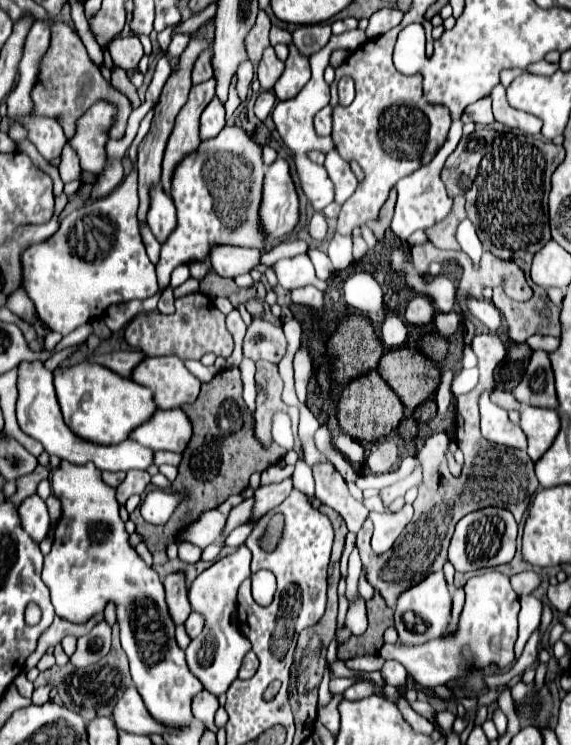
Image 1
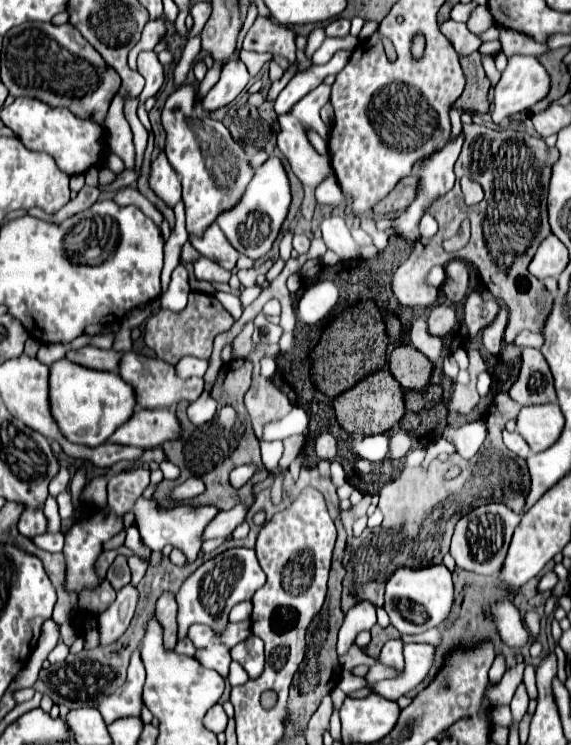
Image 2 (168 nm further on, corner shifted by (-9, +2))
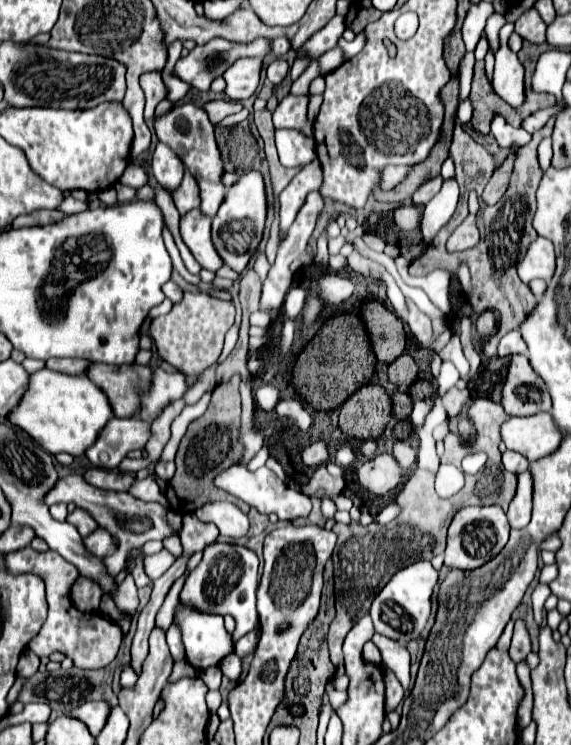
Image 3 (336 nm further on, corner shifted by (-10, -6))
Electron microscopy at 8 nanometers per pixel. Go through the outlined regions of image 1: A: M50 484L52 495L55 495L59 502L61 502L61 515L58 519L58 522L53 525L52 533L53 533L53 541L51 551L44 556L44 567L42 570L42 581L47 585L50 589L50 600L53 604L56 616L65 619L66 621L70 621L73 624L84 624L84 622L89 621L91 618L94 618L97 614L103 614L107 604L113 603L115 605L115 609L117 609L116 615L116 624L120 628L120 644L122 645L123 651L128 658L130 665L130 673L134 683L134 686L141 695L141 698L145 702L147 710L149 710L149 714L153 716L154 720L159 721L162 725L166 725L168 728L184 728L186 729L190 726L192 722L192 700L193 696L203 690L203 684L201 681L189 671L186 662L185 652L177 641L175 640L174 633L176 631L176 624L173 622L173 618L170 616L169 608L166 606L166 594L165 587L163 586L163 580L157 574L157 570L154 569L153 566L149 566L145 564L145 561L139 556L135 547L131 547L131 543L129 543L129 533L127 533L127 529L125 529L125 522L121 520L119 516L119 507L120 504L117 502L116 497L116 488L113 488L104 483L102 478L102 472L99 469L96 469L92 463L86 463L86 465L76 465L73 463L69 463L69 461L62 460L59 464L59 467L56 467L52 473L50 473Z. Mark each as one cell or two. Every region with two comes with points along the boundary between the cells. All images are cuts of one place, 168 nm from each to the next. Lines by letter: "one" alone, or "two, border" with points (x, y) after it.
A: one

